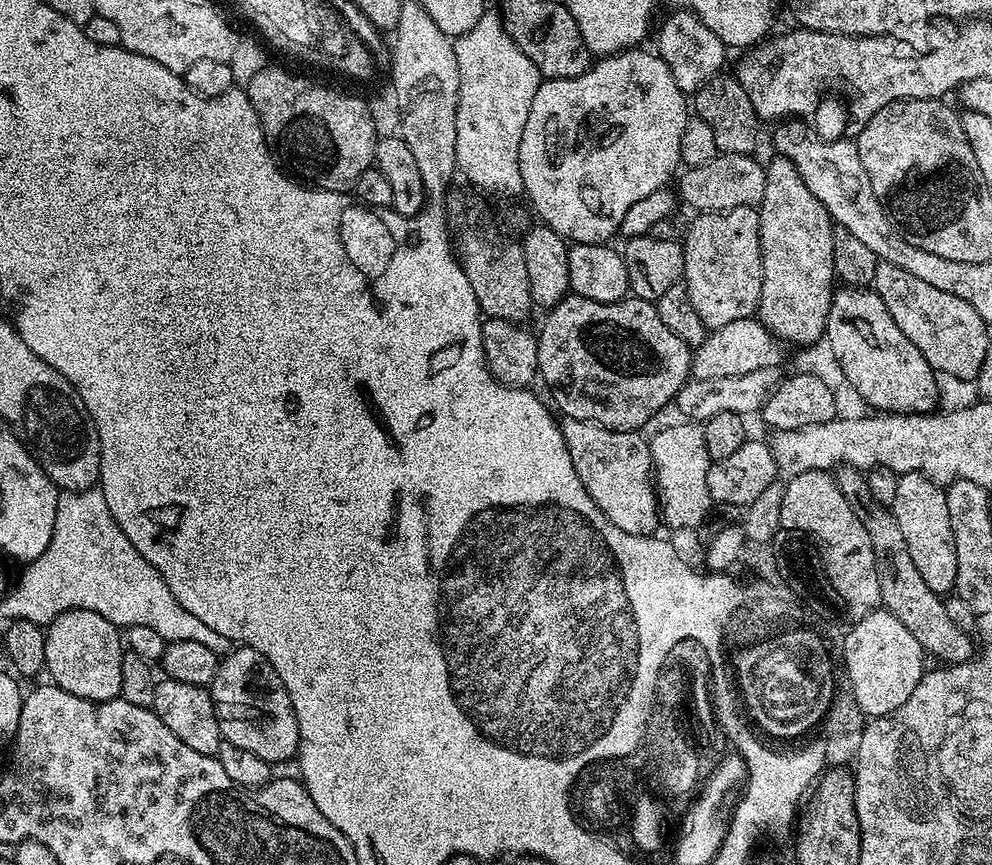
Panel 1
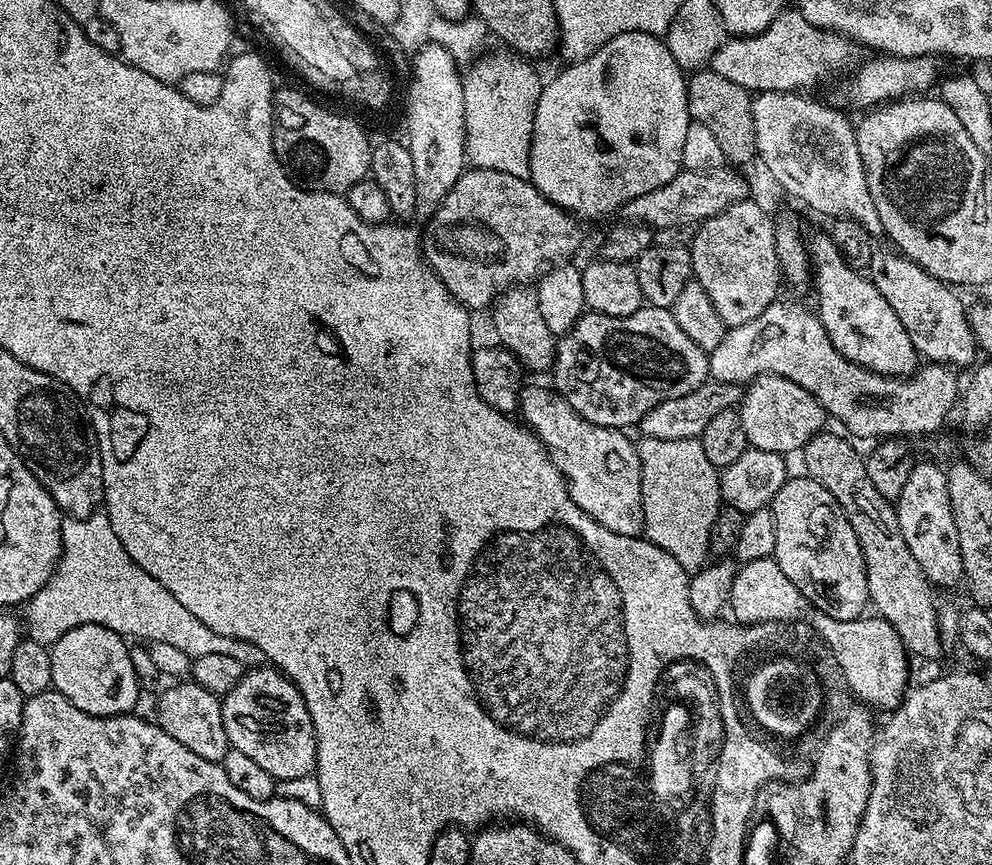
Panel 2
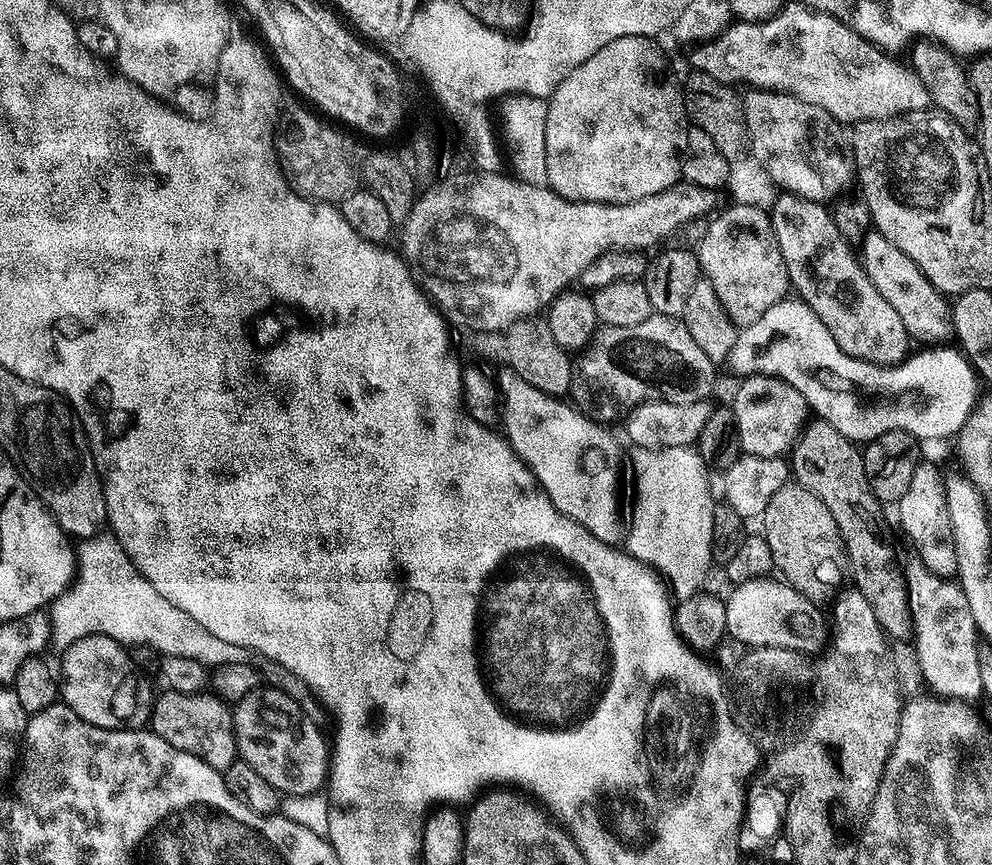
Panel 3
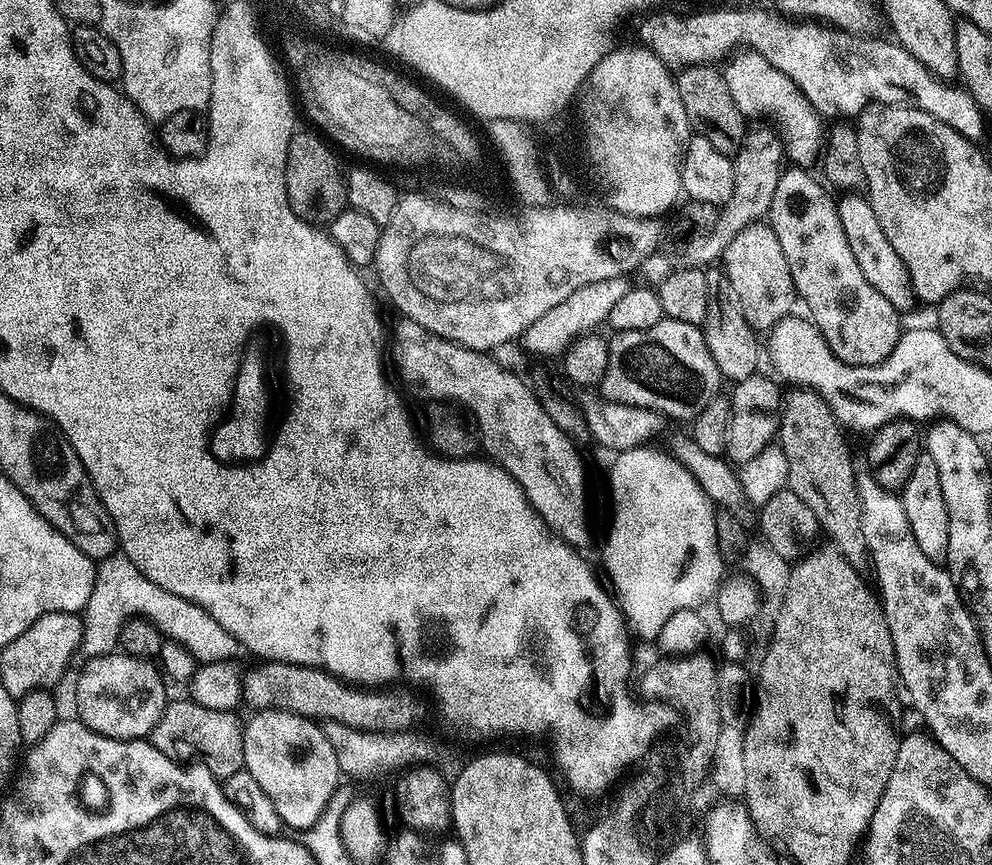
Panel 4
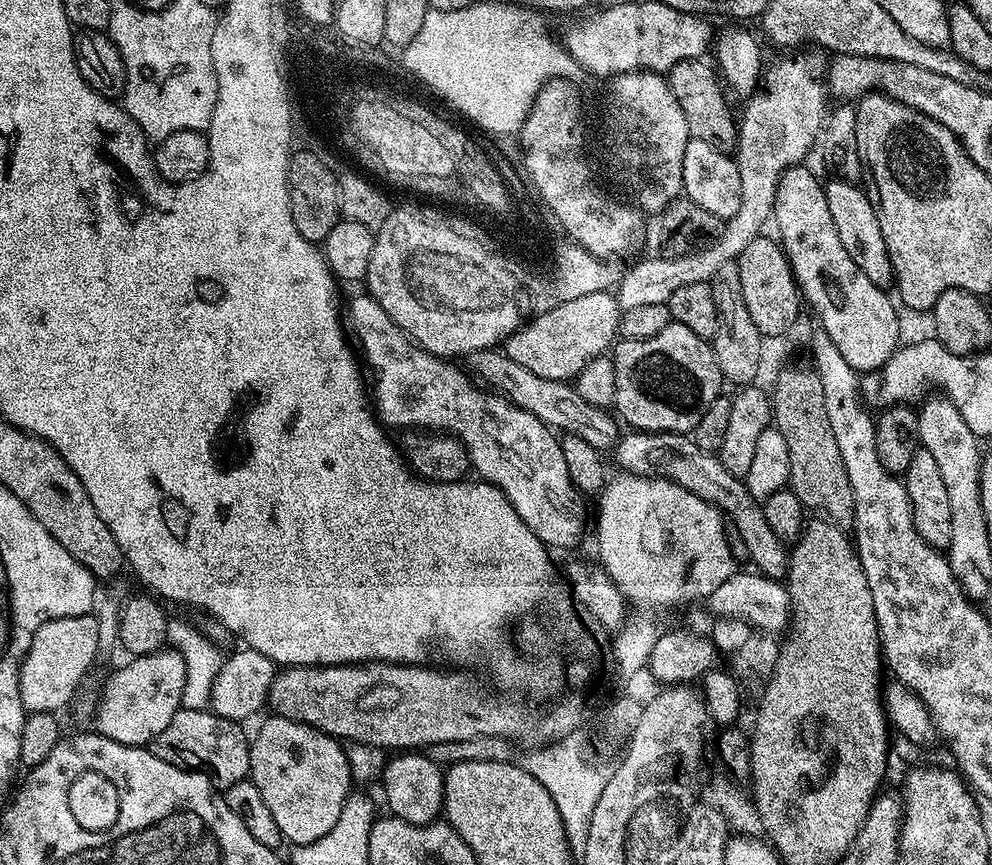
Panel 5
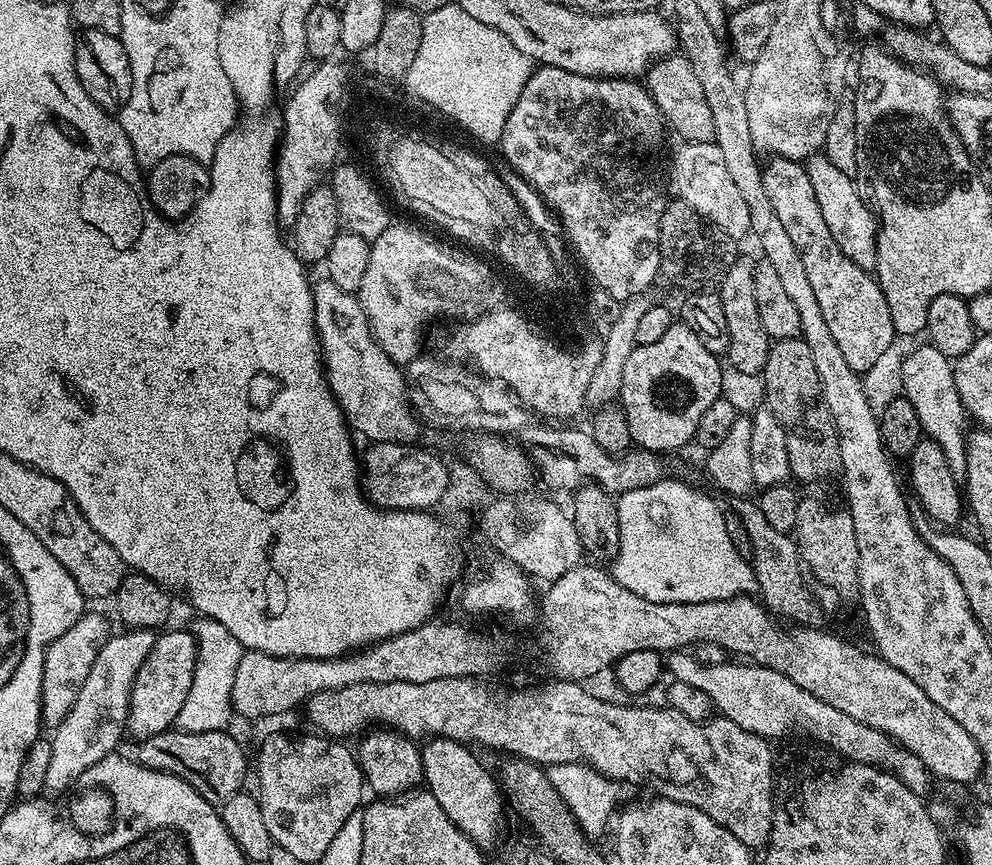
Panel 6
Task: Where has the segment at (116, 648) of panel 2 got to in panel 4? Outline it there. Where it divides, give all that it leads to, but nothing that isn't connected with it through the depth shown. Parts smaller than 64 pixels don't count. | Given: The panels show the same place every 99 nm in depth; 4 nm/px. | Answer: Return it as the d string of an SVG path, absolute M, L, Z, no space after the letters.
M117 650L83 661L84 669L76 680L76 712L80 723L115 740L147 737L164 713L165 677L153 661L139 660Z

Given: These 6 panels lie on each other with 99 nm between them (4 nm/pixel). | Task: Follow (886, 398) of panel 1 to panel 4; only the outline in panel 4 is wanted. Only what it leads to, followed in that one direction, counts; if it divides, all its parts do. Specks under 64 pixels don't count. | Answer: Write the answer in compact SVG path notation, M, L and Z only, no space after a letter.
M788 166L781 171L767 223L771 224L774 234L778 234L782 254L786 254L786 262L790 265L790 278L794 278L797 297L808 307L807 315L826 338L832 353L842 362L854 366L880 364L900 341L901 313L896 312L894 306L890 306L890 302L866 282L866 278L862 278L862 269L850 250L850 242L846 242L846 230L842 230L842 218L838 218L833 193L808 172L811 171L800 166Z

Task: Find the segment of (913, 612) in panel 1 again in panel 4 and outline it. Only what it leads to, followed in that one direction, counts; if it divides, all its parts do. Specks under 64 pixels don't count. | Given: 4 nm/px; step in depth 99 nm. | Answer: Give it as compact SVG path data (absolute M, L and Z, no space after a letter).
M799 386L788 391L782 396L778 433L780 449L786 454L788 488L814 510L823 535L832 539L831 547L857 570L867 569L870 557L862 534L862 510L856 489L858 469L852 465L852 452L844 441L845 429L817 392Z

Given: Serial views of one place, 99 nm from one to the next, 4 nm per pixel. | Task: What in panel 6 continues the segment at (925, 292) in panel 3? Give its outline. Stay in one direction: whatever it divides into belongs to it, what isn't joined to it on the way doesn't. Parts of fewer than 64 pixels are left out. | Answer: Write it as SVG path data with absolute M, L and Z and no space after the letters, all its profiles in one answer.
M823 154L809 156L806 167L810 183L814 185L814 194L818 197L818 206L822 209L822 218L826 218L830 234L834 234L834 242L838 242L838 250L842 250L842 254L846 254L846 258L850 258L854 266L865 270L875 269L878 221L875 211L857 188L855 179L849 173L838 170L838 166L834 166L834 162L830 162L830 158Z

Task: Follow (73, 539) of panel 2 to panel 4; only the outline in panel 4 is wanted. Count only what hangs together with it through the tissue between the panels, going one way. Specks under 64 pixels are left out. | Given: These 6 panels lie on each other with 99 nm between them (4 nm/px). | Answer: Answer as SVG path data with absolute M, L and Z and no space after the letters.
M113 554L99 561L94 590L90 590L90 598L82 609L83 632L79 651L85 652L83 655L88 658L117 651L122 626L126 621L137 618L150 621L161 636L173 644L180 644L192 655L193 661L200 664L236 662L242 655L238 638L226 631L209 612L186 598L178 598L178 594L170 594L170 590L162 590L162 586L154 586L154 582L146 579L128 556Z

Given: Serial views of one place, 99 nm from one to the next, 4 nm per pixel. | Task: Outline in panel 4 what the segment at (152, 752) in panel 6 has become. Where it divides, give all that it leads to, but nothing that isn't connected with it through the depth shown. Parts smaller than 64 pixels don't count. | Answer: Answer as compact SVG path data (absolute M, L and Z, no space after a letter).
M183 698L165 703L164 713L158 718L154 730L150 733L150 743L162 754L166 754L172 760L200 764L208 768L210 774L217 778L223 778L241 771L244 768L244 724L236 717L235 711L206 710L206 706L198 706L191 698Z

